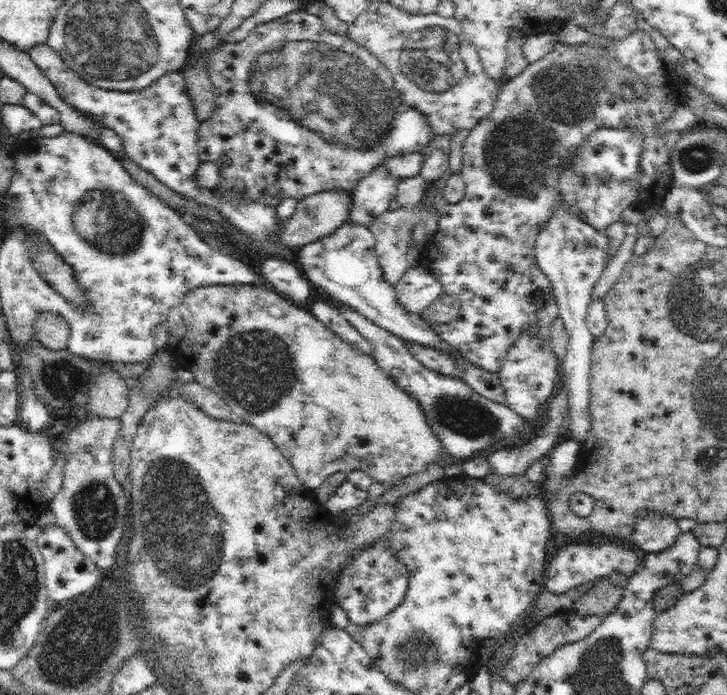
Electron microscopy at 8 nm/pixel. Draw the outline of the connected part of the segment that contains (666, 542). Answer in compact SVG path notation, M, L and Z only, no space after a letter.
M652 511L641 514L635 522L631 540L646 553L668 550L682 533L676 519Z

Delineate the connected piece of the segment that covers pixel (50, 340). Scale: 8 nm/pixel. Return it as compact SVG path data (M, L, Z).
M48 311L40 313L33 329L33 338L46 348L57 351L67 348L71 330L68 321L62 315Z

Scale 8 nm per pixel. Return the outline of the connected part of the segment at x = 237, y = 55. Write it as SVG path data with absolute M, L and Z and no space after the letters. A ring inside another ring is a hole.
M303 11L290 12L286 14L286 16L282 16L282 18L255 26L255 29L240 42L225 42L222 40L216 48L212 48L210 51L202 51L202 49L198 47L200 38L200 34L196 32L192 34L188 58L186 58L184 66L200 65L201 67L204 65L204 67L208 69L210 81L213 85L215 109L208 120L201 121L197 132L196 146L201 162L213 162L220 171L220 182L216 188L214 188L220 192L233 190L241 194L243 198L247 198L247 200L263 202L264 204L274 207L278 206L284 198L294 197L299 201L307 196L324 191L346 191L346 193L350 193L356 188L357 182L361 178L364 178L367 174L374 171L378 165L382 165L387 157L416 152L424 155L424 150L429 146L431 140L437 138L432 134L427 116L413 106L404 104L398 91L394 89L394 80L390 72L388 72L388 69L366 47L356 44L347 35L334 34L331 30L328 30L317 15L308 14ZM302 88L310 90L310 92L308 92L310 98L306 96L306 102L302 104L302 108L298 108L298 104L296 104L296 102L298 102L298 100L296 100L296 90L302 90ZM290 116L292 116L294 120L298 120L302 126L314 130L314 144L308 146L308 142L304 142L304 144L300 144L300 148L286 148L286 144L282 144L282 142L274 136L274 134L290 134ZM223 156L228 157L228 162L224 162Z

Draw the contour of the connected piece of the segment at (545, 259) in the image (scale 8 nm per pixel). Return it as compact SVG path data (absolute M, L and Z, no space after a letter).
M564 207L556 209L546 222L546 226L537 234L535 244L535 262L547 276L559 308L560 319L564 321L569 343L566 356L561 360L563 384L567 390L569 402L568 423L572 440L582 446L592 429L590 413L590 368L593 342L596 340L587 327L588 305L595 282L605 269L604 260L608 248L608 237L597 232L592 226L580 220L578 214L571 214Z

